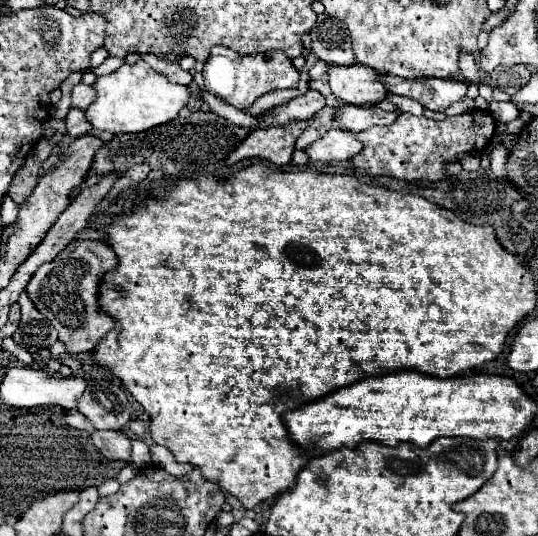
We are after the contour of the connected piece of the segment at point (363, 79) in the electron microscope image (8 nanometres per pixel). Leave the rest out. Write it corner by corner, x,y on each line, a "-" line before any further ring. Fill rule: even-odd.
329,65
329,87
335,99
351,105
367,105
379,103
385,99
387,89
379,83
377,73
367,65
351,65
339,67

